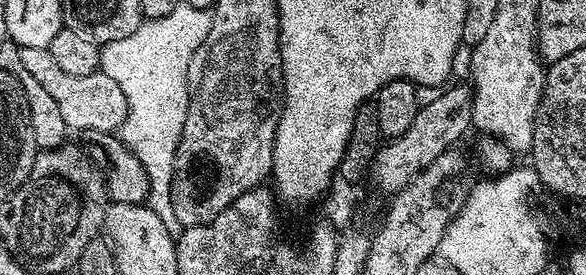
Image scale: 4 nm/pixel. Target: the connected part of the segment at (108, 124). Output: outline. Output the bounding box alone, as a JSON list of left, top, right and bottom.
[21,47,129,132]

